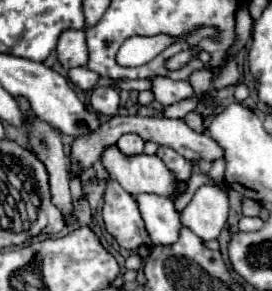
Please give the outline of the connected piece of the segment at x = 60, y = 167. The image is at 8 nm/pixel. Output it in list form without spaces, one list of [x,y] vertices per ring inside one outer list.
[[[31,116],[31,124],[35,124],[35,128],[27,132],[31,150],[35,152],[35,156],[43,160],[43,164],[47,164],[47,172],[51,180],[51,194],[55,196],[55,204],[63,208],[63,214],[67,216],[67,222],[69,222],[73,220],[73,202],[71,202],[71,192],[69,192],[67,158],[63,152],[59,132],[55,132],[49,124],[43,124],[43,120],[35,120],[35,116]]]

